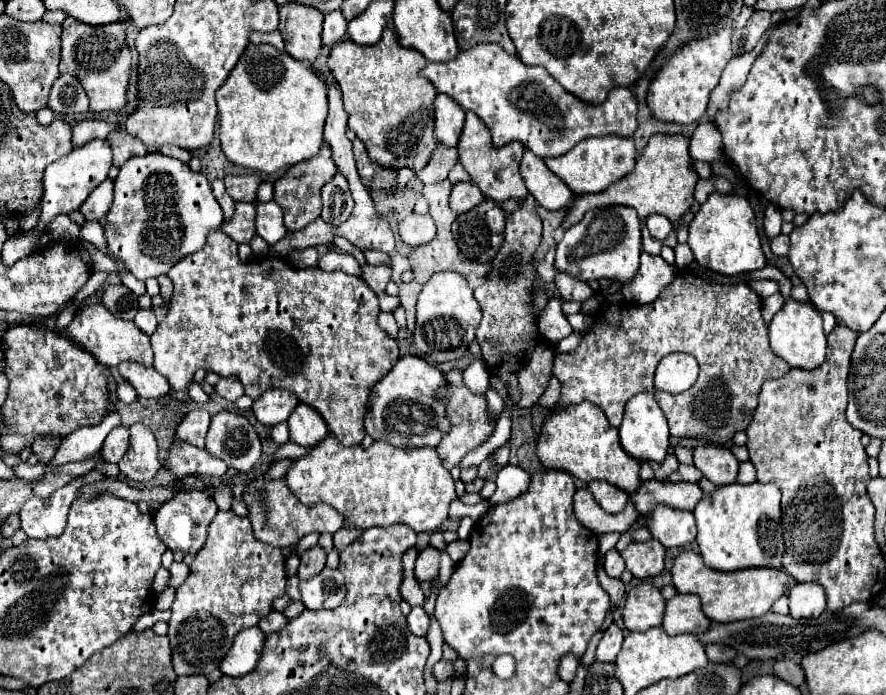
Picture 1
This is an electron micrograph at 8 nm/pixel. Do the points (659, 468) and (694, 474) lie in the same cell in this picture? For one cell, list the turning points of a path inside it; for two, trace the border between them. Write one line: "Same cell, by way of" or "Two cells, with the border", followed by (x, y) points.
Two cells, with the border (668, 480), (668, 477), (671, 477), (672, 473), (675, 473), (678, 470), (679, 464)

